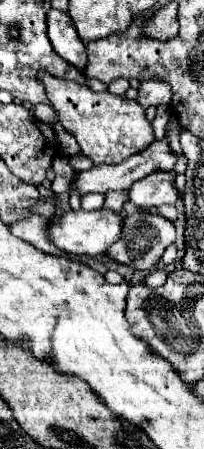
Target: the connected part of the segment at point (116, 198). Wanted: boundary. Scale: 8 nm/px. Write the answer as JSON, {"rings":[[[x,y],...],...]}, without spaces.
{"rings":[[[128,190],[106,192],[106,202],[104,202],[104,208],[114,210],[114,212],[120,212],[120,210],[122,210],[122,204],[124,204],[124,200],[126,200],[126,198],[128,198]]]}

